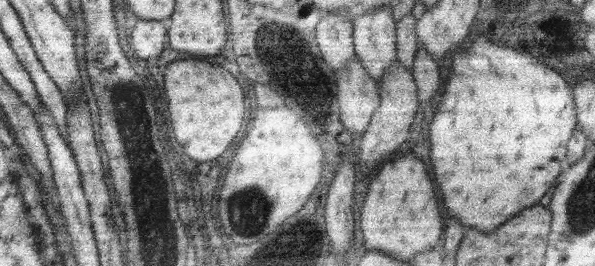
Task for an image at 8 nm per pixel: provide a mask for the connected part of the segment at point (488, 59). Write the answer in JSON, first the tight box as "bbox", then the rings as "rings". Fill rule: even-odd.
{"bbox":[428,37,575,233],"rings":[[[476,37],[465,50],[451,57],[450,75],[438,111],[428,127],[434,181],[448,215],[456,217],[468,229],[489,233],[523,209],[538,204],[560,173],[566,140],[574,128],[575,109],[568,77],[564,81],[564,77],[534,61],[528,53],[518,53],[492,39]]]}

